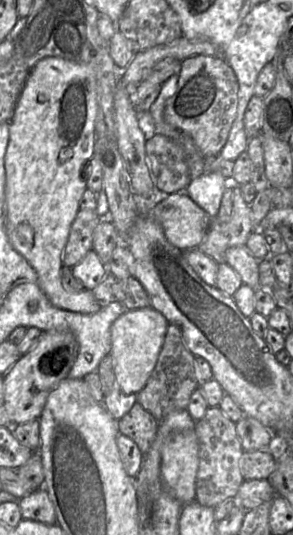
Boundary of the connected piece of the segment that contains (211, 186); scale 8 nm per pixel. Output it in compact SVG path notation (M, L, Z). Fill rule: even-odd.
M208 169L200 177L191 180L185 192L213 219L218 214L229 183L230 180L224 178L222 174Z

